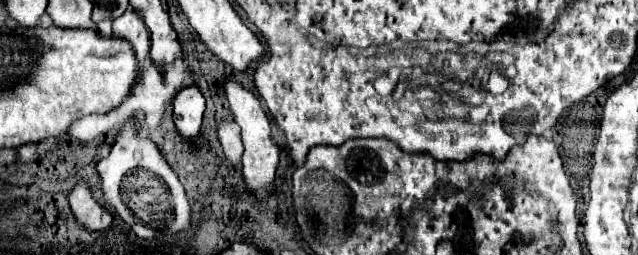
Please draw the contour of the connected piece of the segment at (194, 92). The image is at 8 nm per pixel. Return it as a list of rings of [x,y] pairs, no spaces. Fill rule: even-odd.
[[[184,86],[174,96],[174,124],[182,138],[198,138],[202,128],[204,96],[198,86]]]

